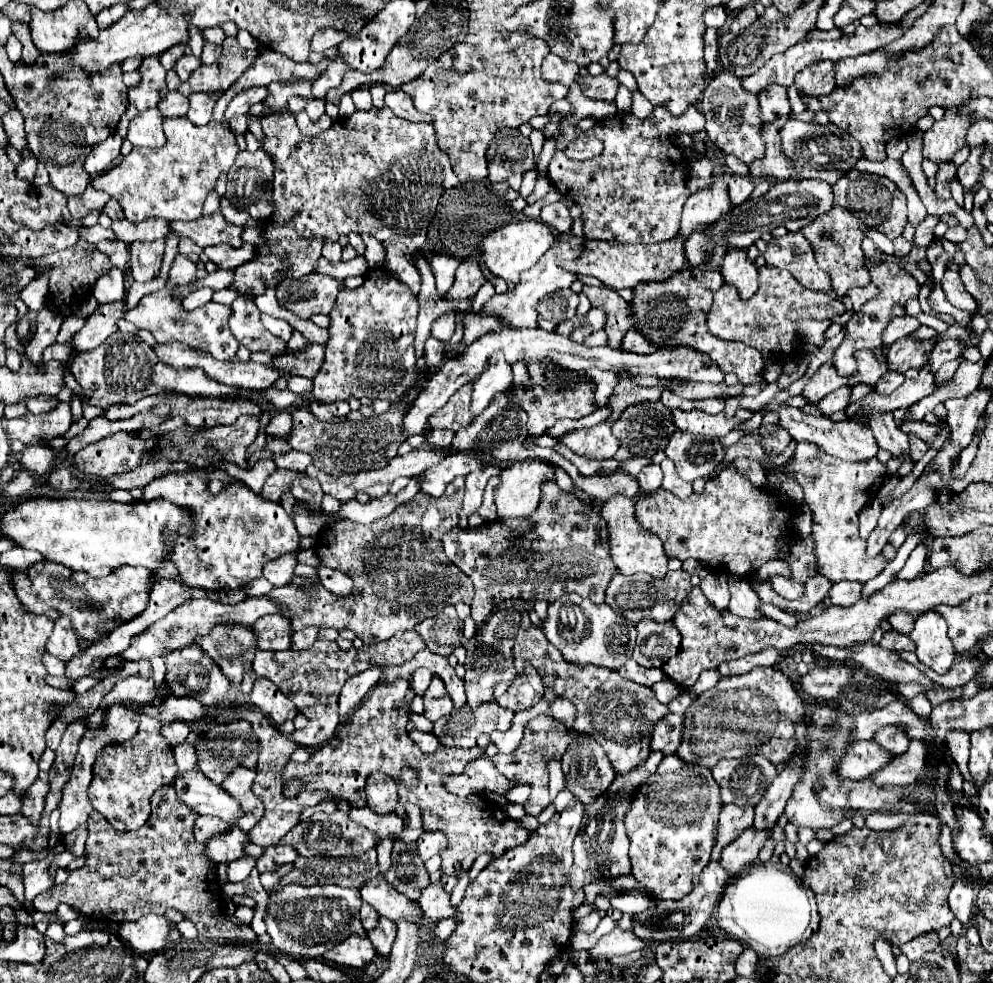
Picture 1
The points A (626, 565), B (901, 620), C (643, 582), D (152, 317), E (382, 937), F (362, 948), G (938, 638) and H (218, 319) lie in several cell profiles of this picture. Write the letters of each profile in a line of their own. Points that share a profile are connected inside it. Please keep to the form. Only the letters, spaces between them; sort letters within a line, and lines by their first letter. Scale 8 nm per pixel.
A
B
C
D H
E
F
G

